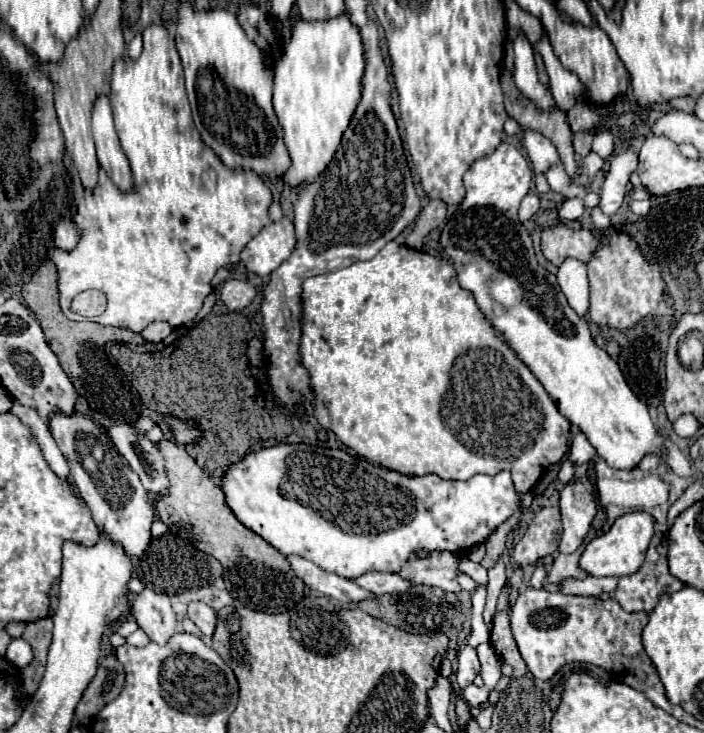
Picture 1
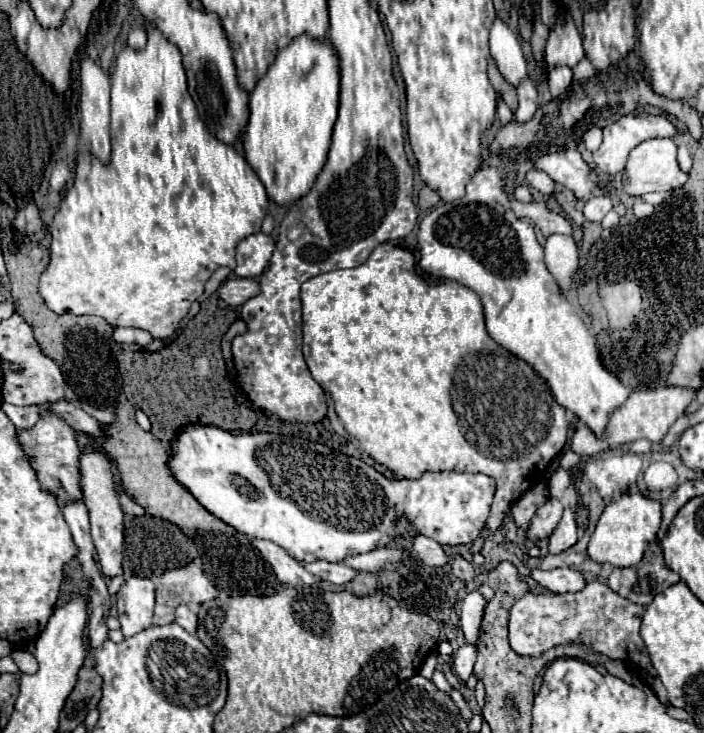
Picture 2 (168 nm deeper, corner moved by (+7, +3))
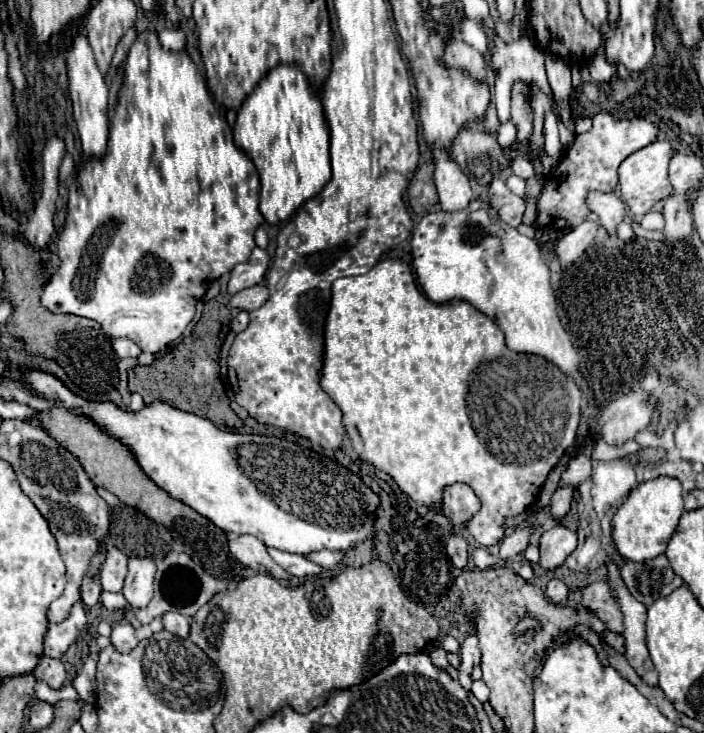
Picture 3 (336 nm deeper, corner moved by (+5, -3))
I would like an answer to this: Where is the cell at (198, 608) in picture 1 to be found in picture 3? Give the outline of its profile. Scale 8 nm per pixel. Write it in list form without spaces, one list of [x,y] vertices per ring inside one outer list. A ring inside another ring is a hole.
[[[164,613],[162,625],[166,631],[170,631],[178,637],[188,637],[188,633],[190,633],[190,621],[180,613]]]

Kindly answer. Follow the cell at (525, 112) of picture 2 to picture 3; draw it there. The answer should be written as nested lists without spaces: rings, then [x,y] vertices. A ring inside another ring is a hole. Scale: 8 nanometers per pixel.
[[[512,121],[500,125],[500,129],[498,129],[498,133],[496,133],[496,141],[498,141],[498,145],[500,145],[502,149],[508,149],[508,147],[516,141],[516,127],[512,125]]]

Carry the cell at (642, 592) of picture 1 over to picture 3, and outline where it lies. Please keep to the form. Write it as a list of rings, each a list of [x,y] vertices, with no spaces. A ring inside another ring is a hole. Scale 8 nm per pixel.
[[[658,555],[656,559],[642,563],[624,563],[622,579],[630,593],[644,605],[652,605],[654,599],[666,597],[684,585],[684,581],[672,571],[666,555]]]

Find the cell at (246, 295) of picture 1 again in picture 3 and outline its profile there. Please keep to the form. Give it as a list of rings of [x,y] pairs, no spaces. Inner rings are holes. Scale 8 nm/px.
[[[254,285],[248,287],[236,295],[230,297],[230,307],[240,309],[240,311],[254,311],[260,305],[264,305],[264,301],[270,297],[270,291],[266,285]]]

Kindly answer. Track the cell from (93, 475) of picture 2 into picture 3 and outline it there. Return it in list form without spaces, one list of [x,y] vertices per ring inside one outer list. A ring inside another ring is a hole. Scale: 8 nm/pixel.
[[[108,545],[106,561],[100,571],[100,585],[104,591],[112,591],[112,593],[122,591],[126,571],[128,571],[126,563],[128,563],[128,557],[122,551],[118,551],[114,545]]]

